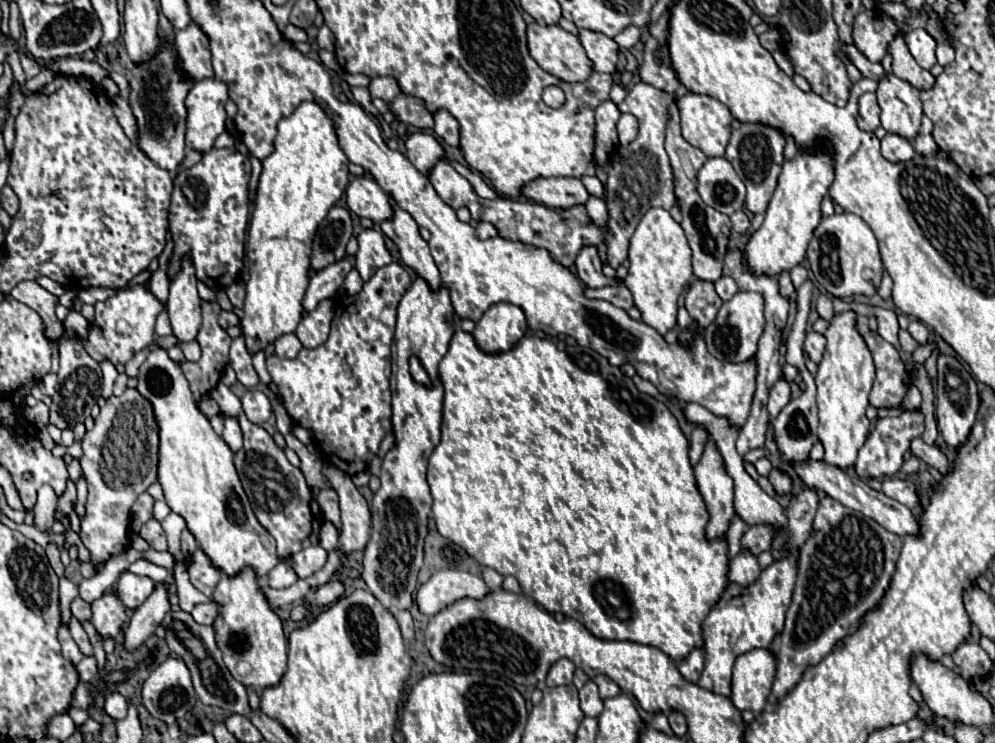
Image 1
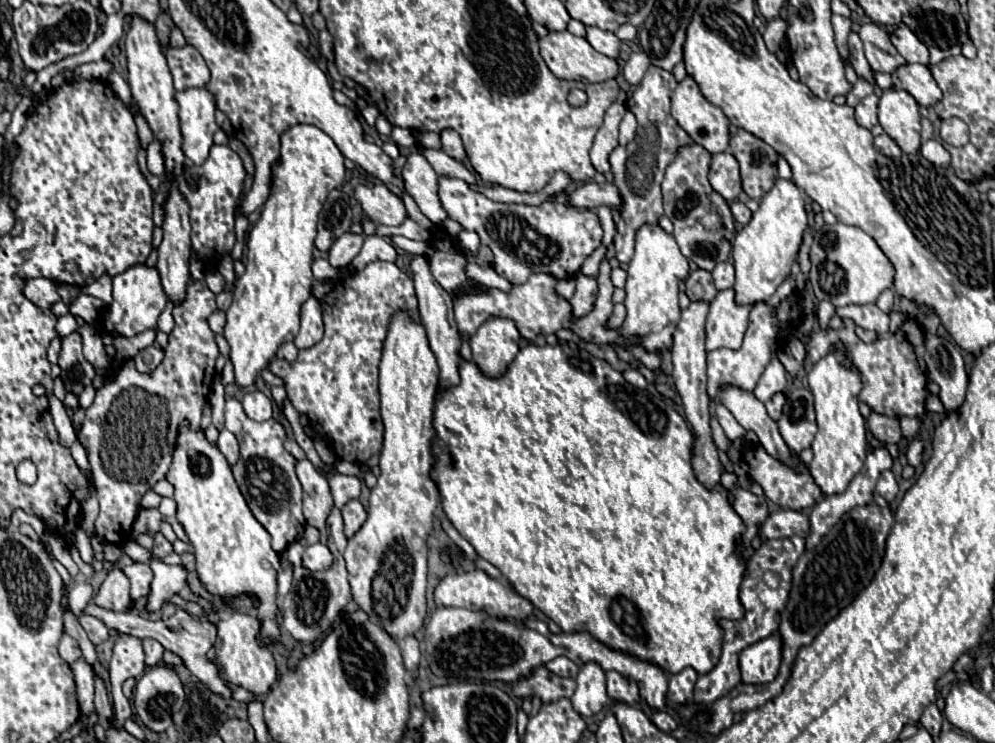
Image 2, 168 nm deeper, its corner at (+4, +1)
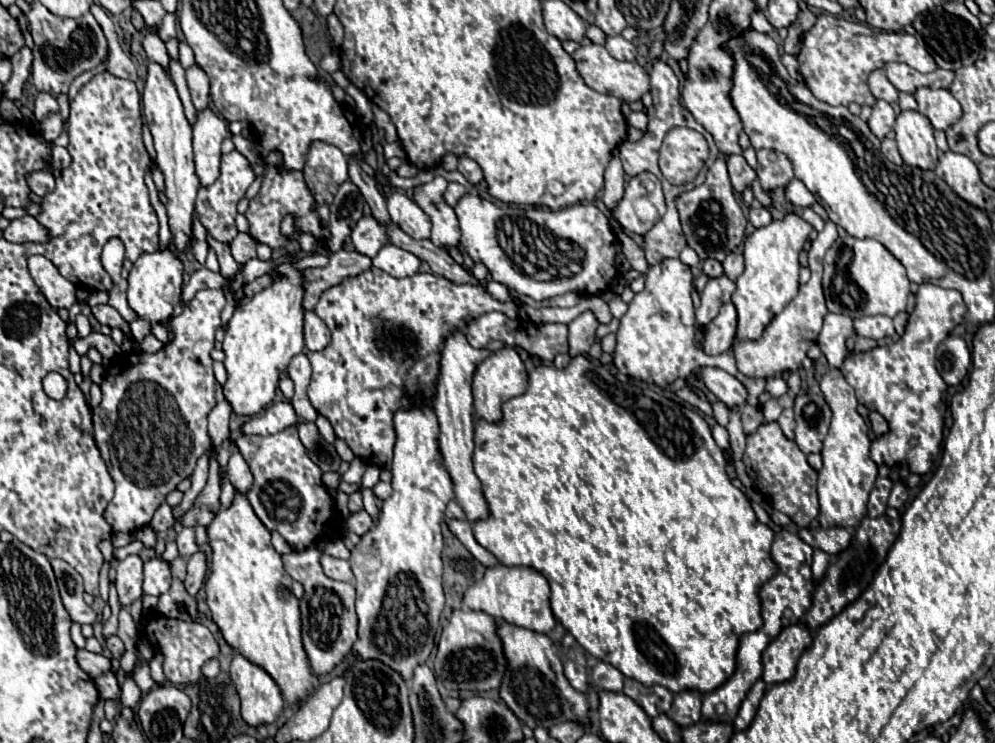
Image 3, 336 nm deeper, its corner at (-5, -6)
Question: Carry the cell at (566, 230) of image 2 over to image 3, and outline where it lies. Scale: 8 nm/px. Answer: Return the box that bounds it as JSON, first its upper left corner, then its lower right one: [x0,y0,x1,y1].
[454,194,616,302]

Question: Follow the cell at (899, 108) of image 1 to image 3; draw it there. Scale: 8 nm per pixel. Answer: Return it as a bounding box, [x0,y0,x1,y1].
[894,110,938,170]

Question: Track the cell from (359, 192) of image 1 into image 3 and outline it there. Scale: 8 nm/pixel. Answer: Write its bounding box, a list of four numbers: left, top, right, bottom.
[386,192,432,240]

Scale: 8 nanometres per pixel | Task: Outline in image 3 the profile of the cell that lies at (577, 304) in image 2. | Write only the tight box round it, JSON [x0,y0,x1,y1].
[568,310,600,356]

